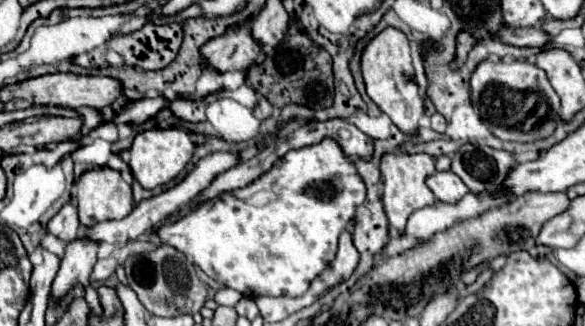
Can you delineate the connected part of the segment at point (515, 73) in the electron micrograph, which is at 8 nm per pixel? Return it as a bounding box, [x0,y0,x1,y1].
[470,59,560,143]

